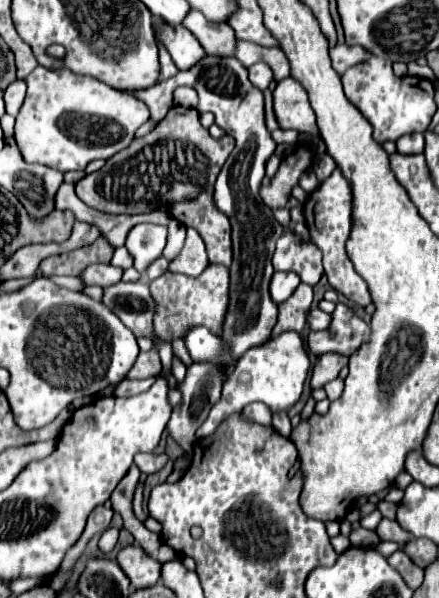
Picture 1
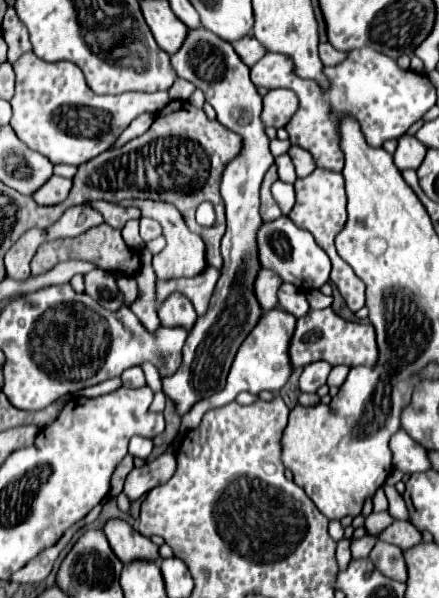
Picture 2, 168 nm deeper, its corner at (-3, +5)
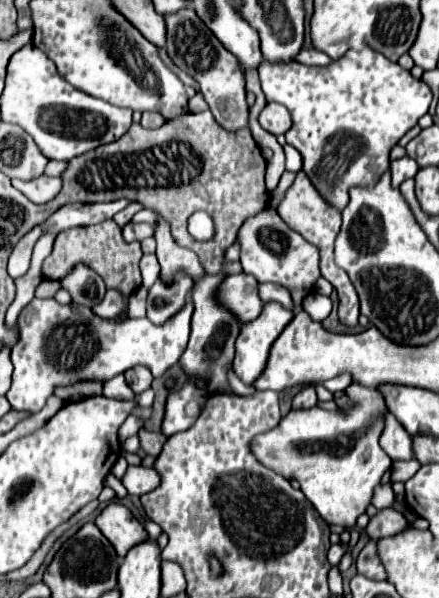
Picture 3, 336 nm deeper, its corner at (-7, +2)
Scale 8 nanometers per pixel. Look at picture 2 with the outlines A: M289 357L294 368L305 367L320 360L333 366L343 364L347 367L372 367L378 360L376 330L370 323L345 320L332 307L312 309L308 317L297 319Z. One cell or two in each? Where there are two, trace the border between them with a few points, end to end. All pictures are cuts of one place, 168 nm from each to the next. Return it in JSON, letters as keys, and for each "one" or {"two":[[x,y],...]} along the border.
{"A":"one"}

